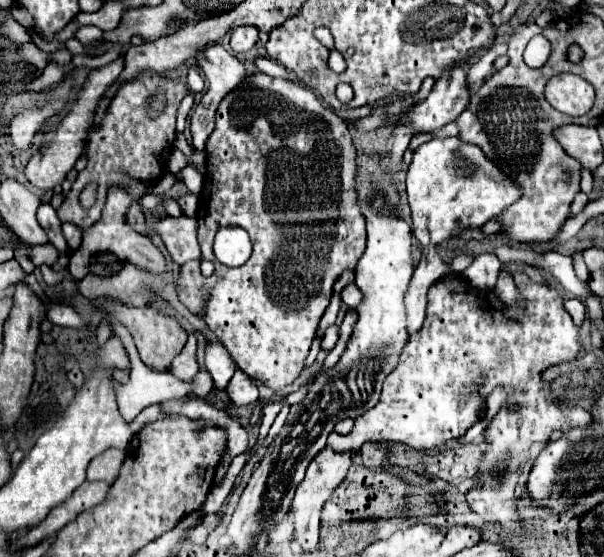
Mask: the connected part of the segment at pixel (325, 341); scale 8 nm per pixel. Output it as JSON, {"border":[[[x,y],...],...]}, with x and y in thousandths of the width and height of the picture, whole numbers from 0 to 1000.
{"border":[[[550,582],[550,585],[536,596],[536,603],[533,603],[533,625],[550,628],[550,625],[556,621],[556,614],[560,614],[560,596],[563,596],[563,589],[560,589],[556,582]]]}

